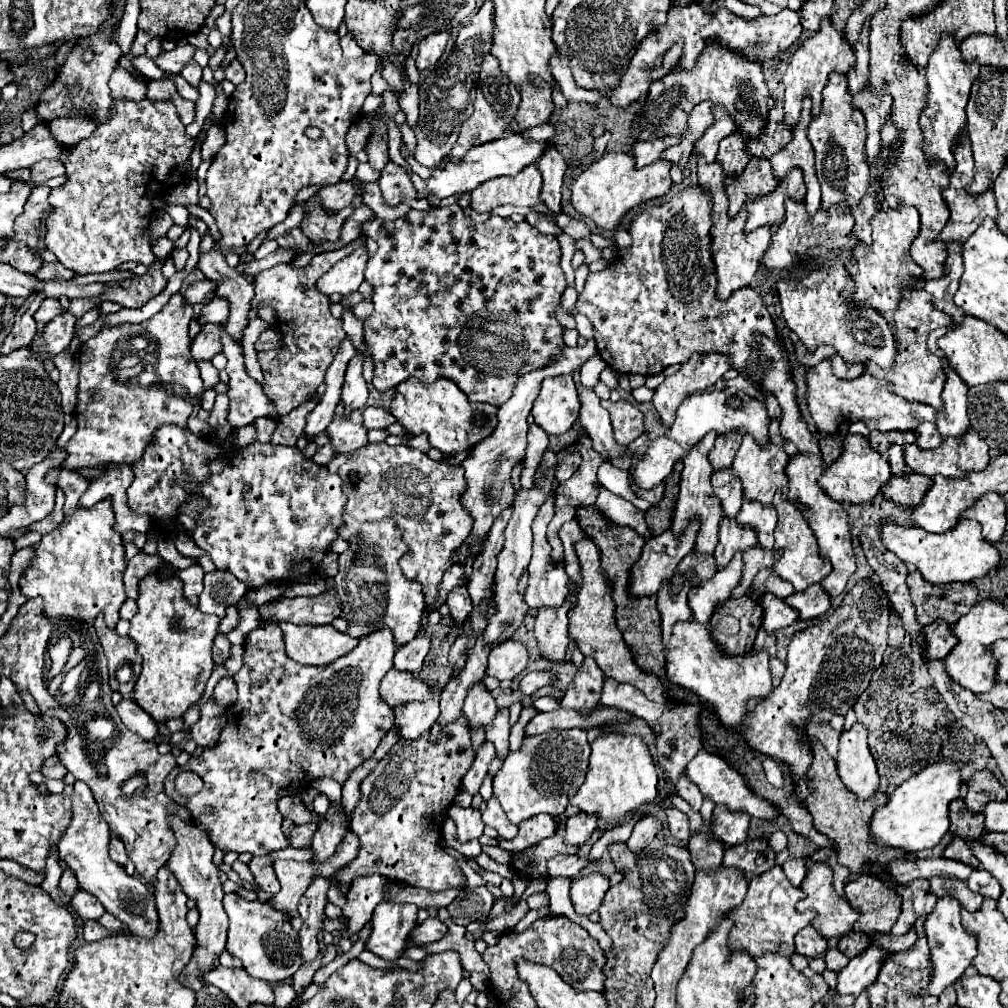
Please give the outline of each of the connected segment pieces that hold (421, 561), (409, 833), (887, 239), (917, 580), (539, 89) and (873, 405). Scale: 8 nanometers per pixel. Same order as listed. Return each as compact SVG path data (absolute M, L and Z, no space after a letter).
M382 441L370 443L354 453L337 454L327 464L327 469L340 475L342 491L346 495L346 527L340 535L352 535L364 523L392 517L410 547L400 559L400 567L406 579L422 585L426 603L434 603L438 597L438 581L446 567L450 567L450 553L462 545L472 529L472 517L460 505L460 493L466 487L462 467L432 461L426 453L408 445L390 447Z
M460 717L458 721L450 723L442 735L438 745L428 743L428 733L414 741L398 741L386 757L376 765L376 769L362 781L362 799L352 813L350 829L360 837L360 851L358 857L348 863L344 869L338 871L332 879L342 883L342 891L348 891L348 885L354 877L360 875L384 875L390 881L402 881L412 887L424 887L428 891L444 891L448 887L466 887L466 877L458 867L456 859L452 859L440 845L442 837L442 823L446 817L448 807L452 805L454 795L460 789L460 779L470 769L474 761L474 751L470 747L470 733L466 729L466 719Z
M900 207L876 213L870 221L872 225L872 249L864 245L854 247L854 257L858 259L856 269L852 269L852 279L856 283L854 301L866 303L874 311L878 311L894 331L894 311L902 299L904 289L916 289L918 281L922 281L922 267L918 267L910 257L910 245L920 231L920 215L914 207Z
M918 571L908 575L910 597L916 607L916 621L926 627L938 619L954 625L976 603L972 583L926 583Z
M532 79L530 85L524 85L520 89L520 95L522 103L514 117L514 123L510 123L512 131L520 133L538 127L550 119L554 103L552 103L552 89L546 83L542 83L540 79Z
M824 359L812 369L806 369L806 373L808 373L806 375L808 407L818 429L824 433L836 433L842 421L864 421L868 429L878 429L878 431L894 431L894 429L912 431L922 421L936 423L936 409L902 399L900 395L890 391L890 383L886 383L884 379L876 379L870 373L864 373L854 381L842 381L832 375L832 367L828 359Z

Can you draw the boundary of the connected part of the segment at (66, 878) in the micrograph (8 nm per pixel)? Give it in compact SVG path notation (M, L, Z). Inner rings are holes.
M70 869L64 871L64 875L62 875L62 879L60 879L60 889L62 889L62 893L68 895L68 897L74 897L74 895L78 893L78 881L74 879L74 873L72 873Z

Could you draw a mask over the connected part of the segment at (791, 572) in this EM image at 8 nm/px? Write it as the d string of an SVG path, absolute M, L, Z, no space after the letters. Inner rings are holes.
M774 495L774 507L778 511L778 525L774 531L774 537L776 537L774 549L780 551L780 559L774 563L772 571L778 577L792 583L794 591L804 591L812 583L820 583L826 575L830 575L832 565L820 557L816 537L814 537L810 525L806 523L806 519L802 517L802 513L790 501L784 501L780 495Z

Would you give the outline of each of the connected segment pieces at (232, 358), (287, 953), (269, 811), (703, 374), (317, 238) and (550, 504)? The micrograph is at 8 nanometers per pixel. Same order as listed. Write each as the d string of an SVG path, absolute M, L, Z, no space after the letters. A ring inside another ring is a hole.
M222 327L222 353L228 359L226 365L226 373L230 377L230 411L228 411L228 421L232 427L242 427L252 423L258 417L270 417L276 423L280 423L280 415L274 409L274 405L270 403L270 399L266 399L262 385L252 379L246 371L244 365L244 351L242 351L242 343L234 343L234 339L230 339L230 335L226 335L226 327Z
M226 893L224 907L230 917L226 951L230 955L238 957L242 961L244 969L252 977L268 981L268 983L282 983L298 971L298 967L302 965L298 931L292 929L290 919L286 915L272 909L268 903L246 901L238 893Z
M266 625L262 629L254 629L250 631L250 635L246 637L246 643L244 643L244 649L246 649L246 657L244 657L244 667L234 675L234 683L238 687L238 699L236 703L232 703L228 709L226 709L226 715L230 717L226 727L222 729L222 735L218 739L218 745L210 747L210 749L204 749L200 757L192 757L186 765L182 767L174 767L170 771L170 775L166 777L164 781L164 787L166 787L166 795L170 795L170 799L174 799L174 803L186 807L192 815L192 821L206 831L210 843L220 849L222 853L228 853L228 851L236 851L236 853L252 853L252 855L266 855L274 849L284 849L288 847L288 837L282 833L282 813L278 811L278 799L280 797L286 797L286 795L296 795L304 785L312 783L314 779L320 779L320 777L330 777L334 781L338 781L340 785L350 777L350 771L354 771L354 767L358 767L358 763L364 763L366 759L370 759L370 755L374 755L376 747L380 745L380 741L386 737L386 733L394 727L394 711L388 707L388 703L382 703L382 697L380 697L380 681L384 679L384 675L392 669L392 659L394 659L394 651L396 651L396 645L394 645L394 639L392 639L392 631L390 629L382 629L382 631L376 631L376 633L370 633L366 637L360 639L358 647L354 651L350 651L348 655L336 659L334 663L326 665L326 667L308 667L308 665L300 665L296 661L292 661L286 651L284 651L284 639L282 639L282 629L278 625ZM180 771L194 771L198 773L202 779L204 779L204 789L190 797L190 799L184 799L180 797L176 791L174 791L174 777L180 773Z
M692 355L690 361L686 361L678 373L672 377L666 377L664 383L656 389L656 395L652 399L654 407L660 413L660 421L666 429L672 427L674 415L678 405L690 397L696 391L706 391L712 387L722 375L730 369L726 355Z
M310 197L306 203L306 221L302 223L302 233L314 243L314 245L322 245L322 243L336 243L340 239L340 231L344 221L352 215L352 207L346 207L340 211L340 215L328 215L326 211L322 211L318 207L318 199Z
M548 497L546 503L538 509L538 515L532 523L534 531L534 555L530 561L530 581L526 589L526 603L532 609L542 607L562 607L568 595L568 575L564 573L562 563L550 561L550 543L546 541L546 525L554 515L554 499Z

